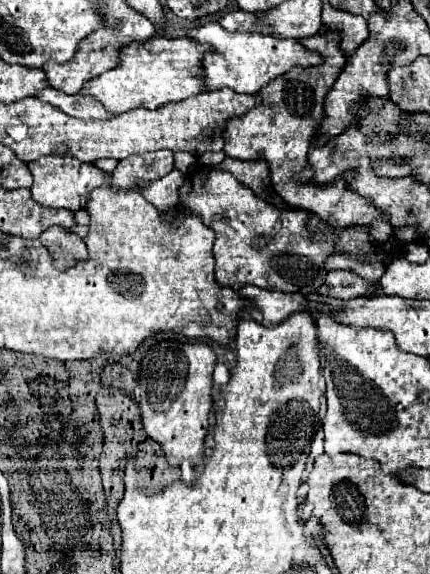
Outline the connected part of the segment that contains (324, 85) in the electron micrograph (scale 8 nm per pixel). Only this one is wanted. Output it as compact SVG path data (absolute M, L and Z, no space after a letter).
M328 31L324 39L302 39L302 43L308 43L312 51L318 51L324 61L314 67L292 67L288 73L264 85L260 93L256 93L260 95L262 103L254 105L240 117L230 117L226 121L224 151L228 157L242 161L266 161L274 191L280 193L280 197L294 209L314 211L332 227L366 225L372 231L372 237L376 237L378 243L384 243L390 239L392 227L388 225L388 221L380 221L380 213L376 211L370 199L364 199L350 191L344 179L338 179L332 185L314 185L308 179L312 177L312 169L306 163L308 145L320 121L324 119L324 99L346 63L344 53L340 51L340 39L342 37L338 31Z

